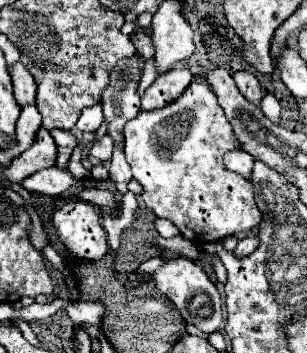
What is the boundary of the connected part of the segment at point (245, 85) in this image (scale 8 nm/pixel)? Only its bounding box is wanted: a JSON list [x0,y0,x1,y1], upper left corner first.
[233,72,263,106]

